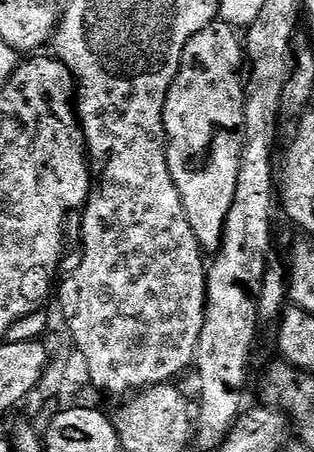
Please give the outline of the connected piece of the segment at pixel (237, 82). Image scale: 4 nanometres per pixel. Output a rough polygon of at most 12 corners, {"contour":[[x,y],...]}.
{"contour":[[194,33],[164,106],[170,177],[220,249],[244,144],[244,45]]}

